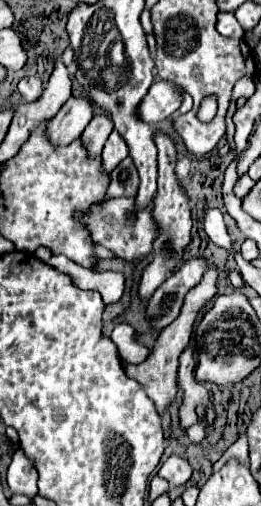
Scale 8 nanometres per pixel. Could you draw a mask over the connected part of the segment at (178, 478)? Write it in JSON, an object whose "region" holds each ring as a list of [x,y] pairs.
{"region":[[[171,455],[159,469],[159,477],[165,477],[173,487],[185,485],[191,479],[191,465],[187,463],[187,459],[179,457],[179,455]]]}

